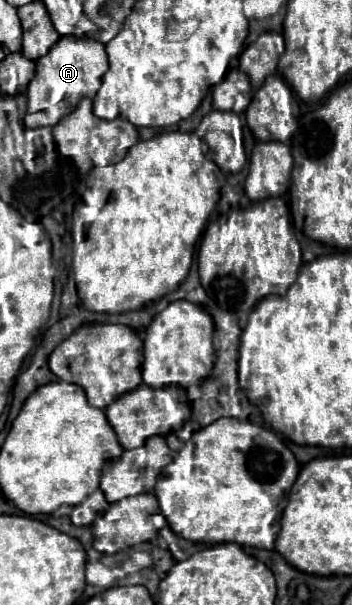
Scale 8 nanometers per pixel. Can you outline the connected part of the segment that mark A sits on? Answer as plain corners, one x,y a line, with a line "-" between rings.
64,36
50,48
50,54
42,56
36,62
36,76
30,80
26,92
28,100
28,114
24,116
26,128
54,126
70,111
68,102
76,104
82,98
94,98
94,92
98,92
102,84
102,76
109,68
105,45
90,38

